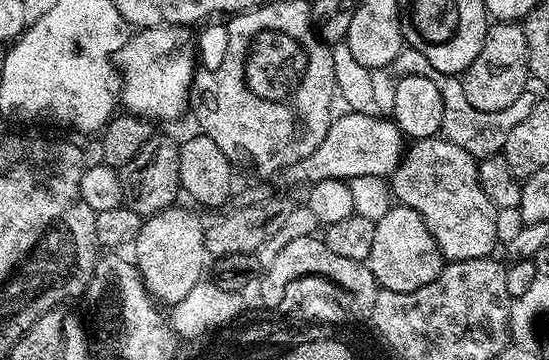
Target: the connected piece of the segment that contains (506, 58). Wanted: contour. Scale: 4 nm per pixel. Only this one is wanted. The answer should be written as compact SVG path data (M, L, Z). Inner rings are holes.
M517 21L494 22L485 32L475 61L471 61L471 65L460 76L460 81L463 93L467 93L467 101L471 101L475 109L495 113L515 105L515 101L519 101L531 83L524 26Z

